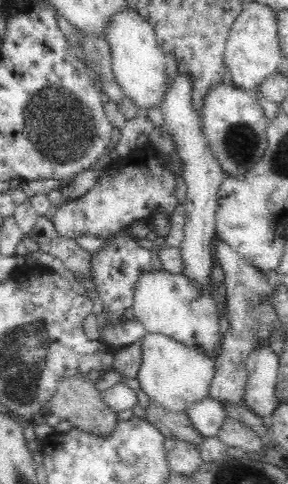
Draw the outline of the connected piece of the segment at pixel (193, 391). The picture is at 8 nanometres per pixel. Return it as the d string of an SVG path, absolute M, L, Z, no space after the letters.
M146 333L141 345L141 366L136 378L139 390L150 401L168 412L188 412L189 408L209 397L210 383L214 374L214 358L208 357L194 345L178 343L162 334Z

